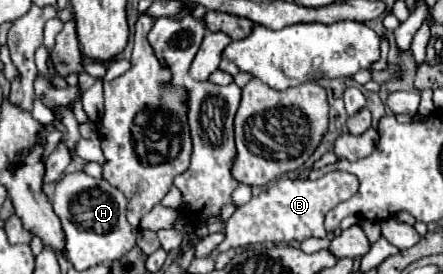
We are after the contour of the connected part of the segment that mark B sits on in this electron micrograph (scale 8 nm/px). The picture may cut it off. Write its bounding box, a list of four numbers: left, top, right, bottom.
[215,171,359,253]

